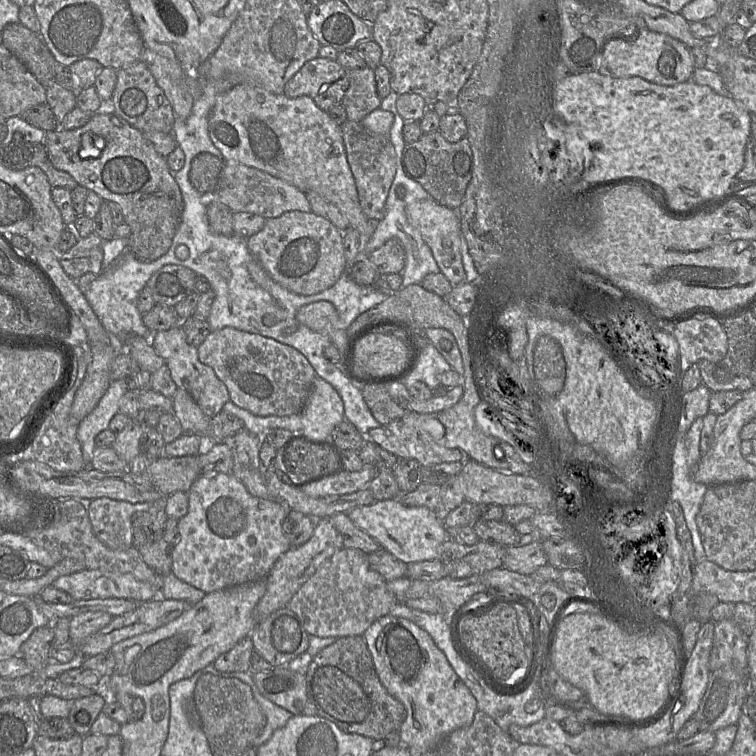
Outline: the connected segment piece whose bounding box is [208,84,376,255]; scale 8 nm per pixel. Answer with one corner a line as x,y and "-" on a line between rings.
239,84
217,96
208,119
209,136
224,157
224,162
235,161
262,170
297,187
303,193
315,192
334,204
346,217
349,227
360,233
360,255
376,228
359,202
355,180
348,164
340,125
326,111
320,109
309,96
289,98
273,94
250,84

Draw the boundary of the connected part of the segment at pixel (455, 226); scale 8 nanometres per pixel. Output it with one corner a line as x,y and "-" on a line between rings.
433,199
420,200
407,205
405,209
408,222
421,234
429,246
440,272
453,287
466,283
461,256
461,222
458,209
451,209
438,204

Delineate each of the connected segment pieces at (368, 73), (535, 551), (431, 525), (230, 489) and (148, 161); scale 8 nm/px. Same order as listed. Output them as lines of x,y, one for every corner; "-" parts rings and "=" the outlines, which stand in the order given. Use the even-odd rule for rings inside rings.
369,66
346,70
349,87
341,104
344,106
347,119
361,122
365,116
381,105
381,98
376,89
374,70
=
541,539
524,546
508,546
505,549
502,568
530,575
538,568
547,565
548,560
=
399,499
375,501
370,505
355,507
346,514
359,529
376,540
381,549
406,564
436,559
439,546
449,538
438,515
424,506
406,506
=
232,473
201,474
188,491
188,501
187,514
178,520
179,539
172,549
172,572
178,579
204,591
206,594
265,578
278,558
291,548
290,542
283,532
282,522
289,510
292,509
287,504
281,504
280,501
257,498
251,495
243,483
=
104,107
80,128
64,130
59,124
58,129
46,131
42,143
46,147
49,160
56,169
69,173
80,186
94,191
105,202
112,201
121,207
124,223
131,229
127,238
127,251
142,262
152,262
168,251
182,219
184,209
182,193
173,176
174,172
167,164
167,158
155,150
153,143
146,139
140,130
131,126
108,107
-
86,132
94,135
94,144
99,139
101,154
97,158
82,159
79,156
81,137

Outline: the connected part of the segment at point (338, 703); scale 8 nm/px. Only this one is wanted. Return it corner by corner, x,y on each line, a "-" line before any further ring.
363,636
337,638
334,643
313,656
305,676
308,702
316,707
318,716
335,723
347,734
358,734
374,741
384,740
389,733
399,731
406,719
404,705
390,695
382,685

